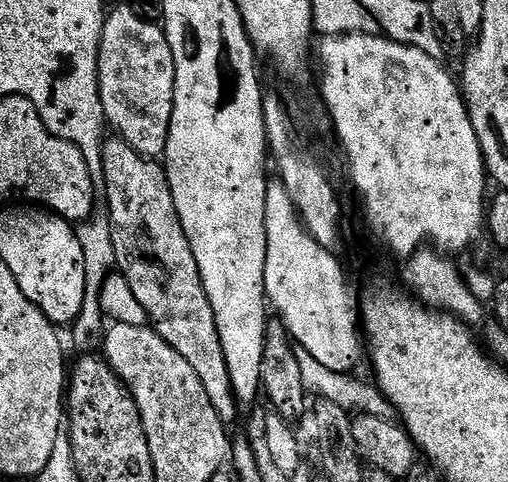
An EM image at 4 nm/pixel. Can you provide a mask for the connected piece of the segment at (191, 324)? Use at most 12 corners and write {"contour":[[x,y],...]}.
{"contour":[[103,145],[116,270],[226,425],[239,404],[164,166]]}

